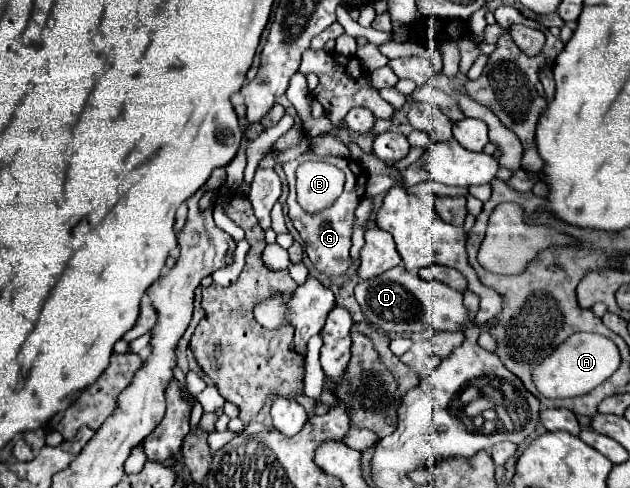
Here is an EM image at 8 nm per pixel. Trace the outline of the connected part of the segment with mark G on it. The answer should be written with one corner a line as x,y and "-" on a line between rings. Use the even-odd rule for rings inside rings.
308,152
306,156
300,156
298,160
292,160
292,162
286,162
284,164
284,172
286,172
286,178
288,178
288,184
290,184
290,196
288,196
288,216
294,224
294,228
300,232
302,240
304,240
304,246
306,246
306,254
308,258
314,262
314,266
320,270
320,272
326,272
330,276
338,276
338,274
344,274
346,268
352,264
350,260
350,238
352,238
352,224
354,224
354,210
356,206
360,204
360,200
364,198
364,184
366,184
366,172
364,168
352,160
352,158
334,158
334,156
328,156
324,158
328,164
334,164
338,166
344,174
346,174
346,186
344,186
344,192
342,196
324,212
318,212
318,214
306,214
298,202
296,202
296,186
294,186
294,172
296,172
296,166
300,166
302,162
306,160
314,160
316,156
312,152

